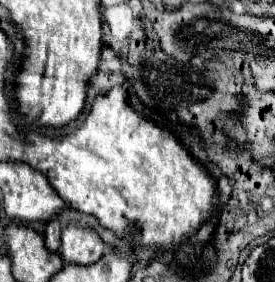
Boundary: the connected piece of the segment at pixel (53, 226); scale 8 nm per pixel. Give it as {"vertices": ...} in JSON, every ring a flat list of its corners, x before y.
{"vertices":[[54,218,54,220,50,220,48,224,46,224,46,232,44,232,44,236,46,236,46,246,48,246,48,250,52,250,52,252,58,252,60,250,60,234,62,234,62,226,60,226,60,222]]}

